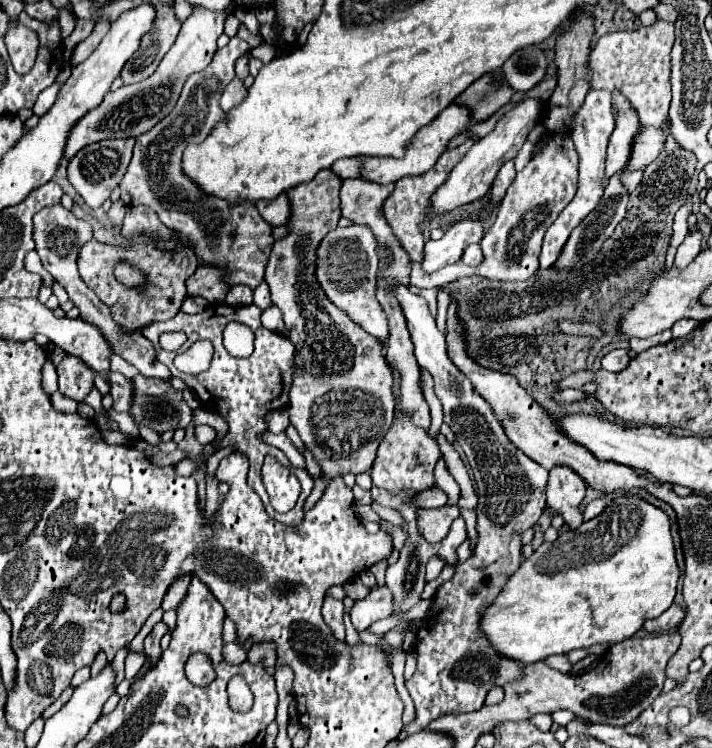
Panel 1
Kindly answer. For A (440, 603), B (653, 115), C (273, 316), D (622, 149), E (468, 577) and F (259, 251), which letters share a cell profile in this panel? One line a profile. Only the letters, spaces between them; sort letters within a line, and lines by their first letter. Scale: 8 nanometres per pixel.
A E
B
C
D
F

